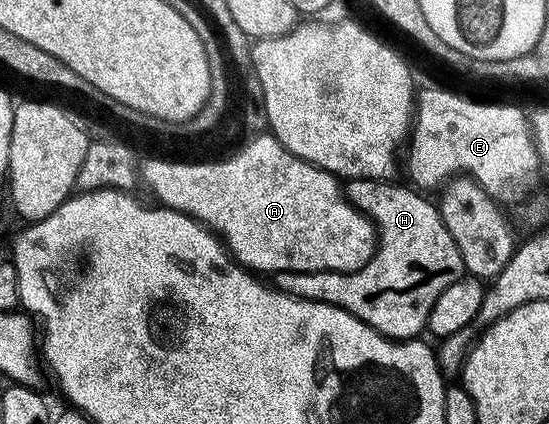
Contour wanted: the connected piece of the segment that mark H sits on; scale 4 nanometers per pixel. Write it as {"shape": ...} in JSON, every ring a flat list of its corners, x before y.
{"shape":[[364,177,346,182,347,201,353,208,360,209,366,217,370,217,377,230,375,254,371,256,369,263,365,263,365,267,361,267,356,273,276,273,273,284,279,292,288,293,290,297,341,307,381,335,402,343,418,338,426,330,433,303,437,303,445,287,453,287,453,283,465,276,465,270,461,251,457,249,457,244,442,222,438,204,434,200,426,201,423,198,426,196,420,195,410,184,394,185,395,183,391,179,374,181]]}

